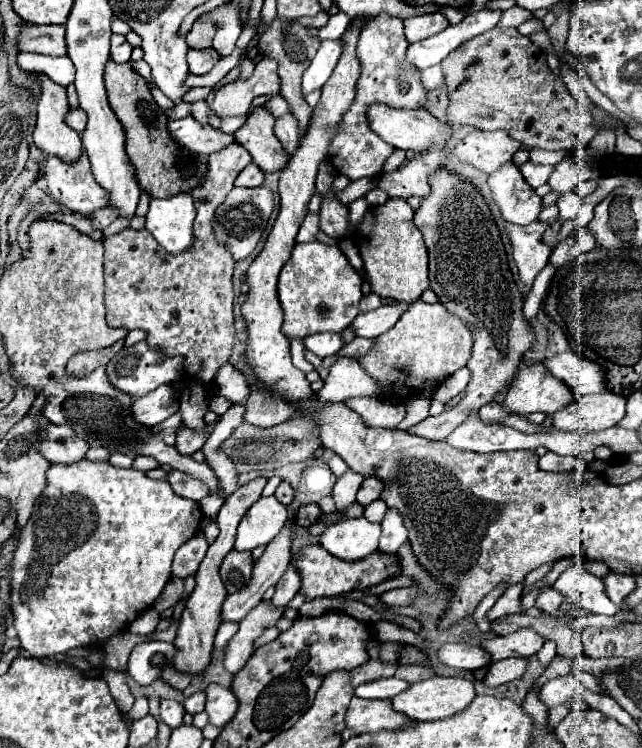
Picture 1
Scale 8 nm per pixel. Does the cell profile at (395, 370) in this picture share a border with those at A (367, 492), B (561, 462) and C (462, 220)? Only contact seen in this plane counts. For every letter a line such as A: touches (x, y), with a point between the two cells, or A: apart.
A: apart
B: apart
C: touches (464, 324)

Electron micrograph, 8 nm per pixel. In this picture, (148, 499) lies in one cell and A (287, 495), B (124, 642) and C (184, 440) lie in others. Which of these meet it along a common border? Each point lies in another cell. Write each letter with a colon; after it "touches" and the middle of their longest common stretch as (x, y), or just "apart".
A: apart
B: touches (112, 637)
C: apart

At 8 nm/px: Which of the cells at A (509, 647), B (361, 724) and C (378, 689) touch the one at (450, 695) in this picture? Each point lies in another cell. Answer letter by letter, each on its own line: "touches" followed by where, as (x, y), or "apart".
A: apart
B: touches (401, 711)
C: touches (401, 692)

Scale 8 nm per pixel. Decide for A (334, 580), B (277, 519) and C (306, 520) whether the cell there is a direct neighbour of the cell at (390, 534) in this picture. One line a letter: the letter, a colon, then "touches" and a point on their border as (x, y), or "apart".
A: touches (385, 552)
B: apart
C: apart

